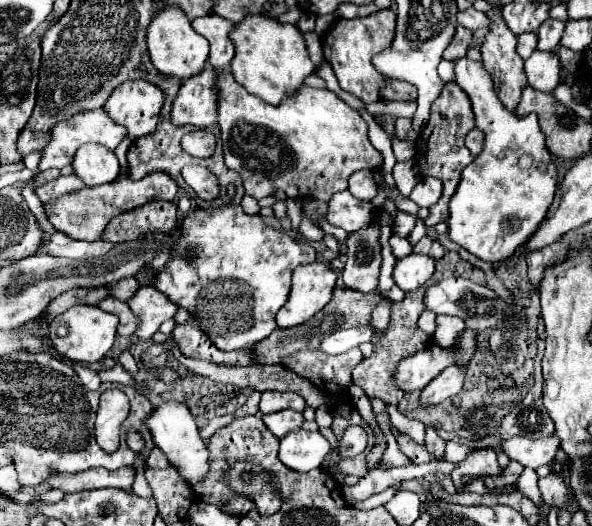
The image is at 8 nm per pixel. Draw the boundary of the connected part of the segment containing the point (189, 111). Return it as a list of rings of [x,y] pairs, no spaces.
[[[207,66],[203,72],[187,78],[181,88],[177,98],[173,100],[171,106],[171,122],[175,126],[197,126],[197,128],[207,128],[217,122],[217,96],[215,96],[215,76],[217,70]]]

